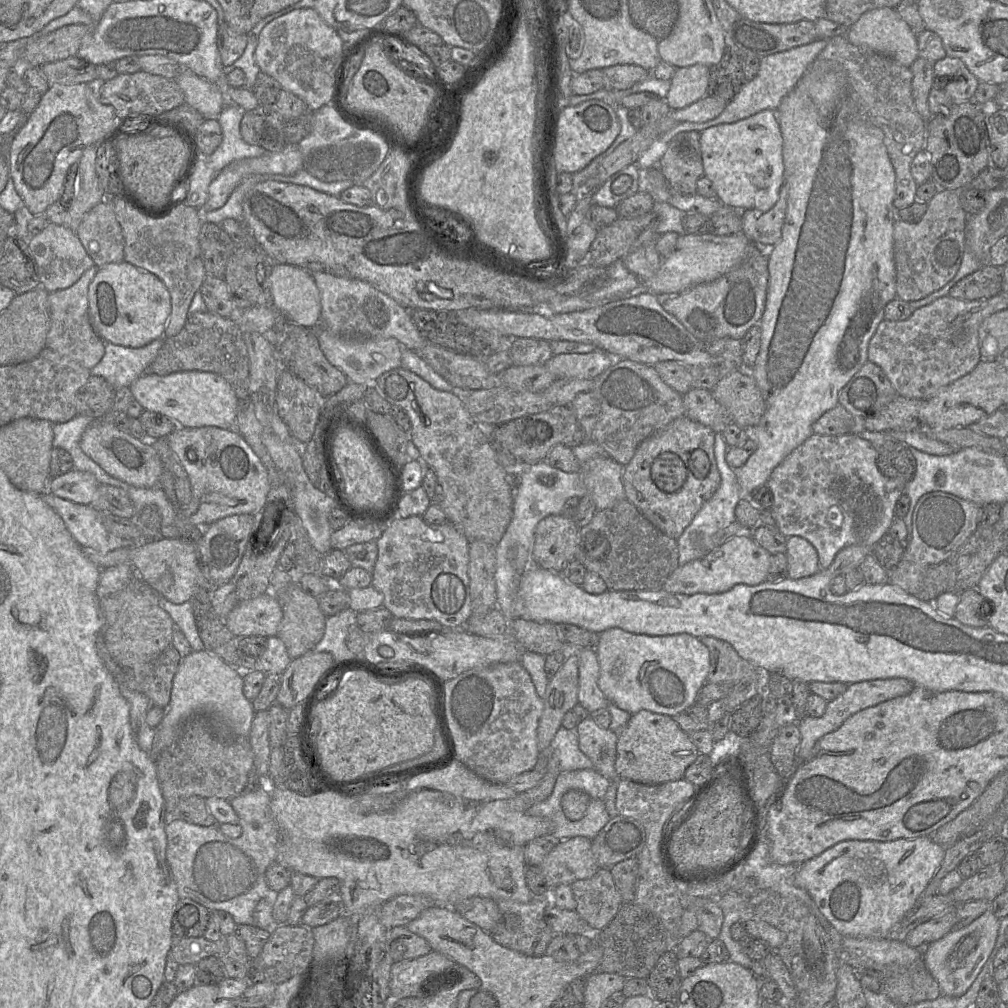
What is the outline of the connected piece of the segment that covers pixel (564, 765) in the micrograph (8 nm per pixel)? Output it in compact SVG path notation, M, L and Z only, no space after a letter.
M561 726L549 748L541 752L541 754L546 754L546 756L548 756L548 763L550 756L555 755L558 757L561 772L594 768L594 764L591 759L587 757L579 748L579 737L576 728L567 729Z

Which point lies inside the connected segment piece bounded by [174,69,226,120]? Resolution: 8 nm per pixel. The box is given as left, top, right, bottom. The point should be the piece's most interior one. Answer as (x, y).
(205, 97)

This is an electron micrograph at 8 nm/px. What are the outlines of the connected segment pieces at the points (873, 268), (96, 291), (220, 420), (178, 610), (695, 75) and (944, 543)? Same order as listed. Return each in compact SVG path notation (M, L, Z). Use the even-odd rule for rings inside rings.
M808 71L801 76L793 89L784 97L777 113L783 137L783 162L785 166L784 183L787 189L788 207L782 236L779 242L768 249L769 283L764 313L759 322L761 329L761 347L755 364L750 370L760 389L766 410L759 423L749 430L756 442L756 449L741 467L734 469L742 496L750 497L759 487L766 485L772 471L798 446L812 434L812 426L825 412L839 404L840 390L868 361L868 346L878 325L884 316L888 302L896 295L896 269L894 262L894 222L897 217L893 205L895 198L895 170L883 142L883 132L872 125L861 114L856 104L848 97L848 79L844 71L828 73Z
M125 261L97 268L88 288L88 311L94 331L104 342L141 348L164 337L171 296L154 274Z
M181 371L168 375L145 373L130 385L131 393L144 410L171 419L175 427L234 427L239 399L228 382L213 372Z
M158 593L157 595L159 606L170 615L174 624L184 633L192 651L205 650L195 623L193 605L191 601L186 601L182 604L173 604L162 595Z
M695 64L678 68L671 79L671 86L665 98L672 110L680 110L702 99L708 94L710 68Z
M935 491L923 495L911 515L911 529L902 559L895 568L888 571L888 584L914 594L918 576L928 567L949 560L977 530L981 515L982 507L953 494Z

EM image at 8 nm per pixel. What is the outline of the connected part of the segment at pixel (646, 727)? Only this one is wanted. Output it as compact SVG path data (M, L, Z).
M641 710L633 714L621 731L615 733L618 735L615 769L619 778L641 784L657 785L684 778L686 769L700 754L689 734L680 728L674 718L648 710Z

